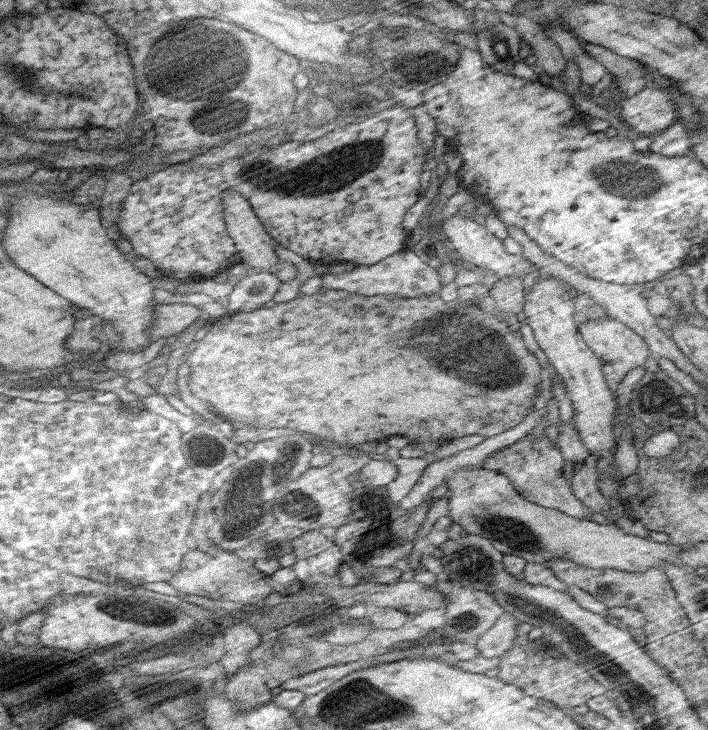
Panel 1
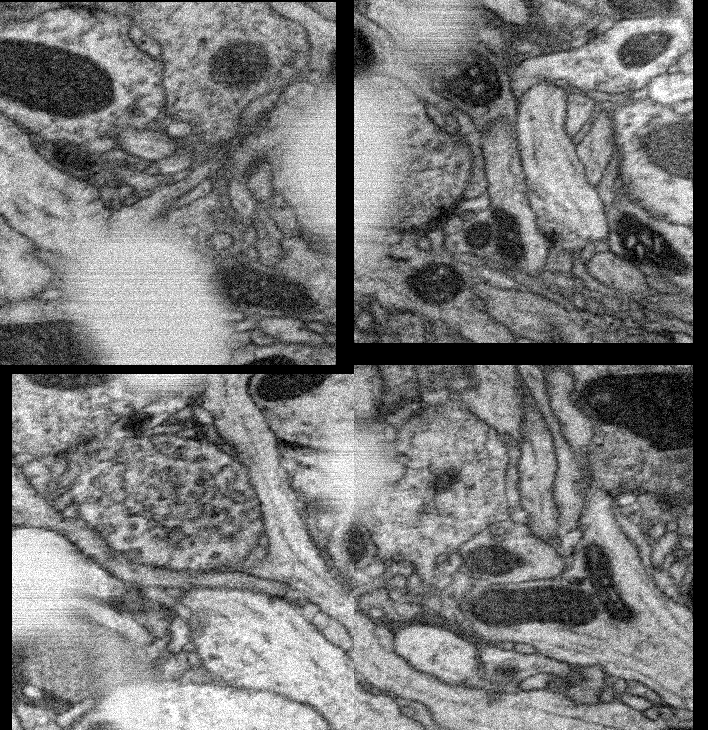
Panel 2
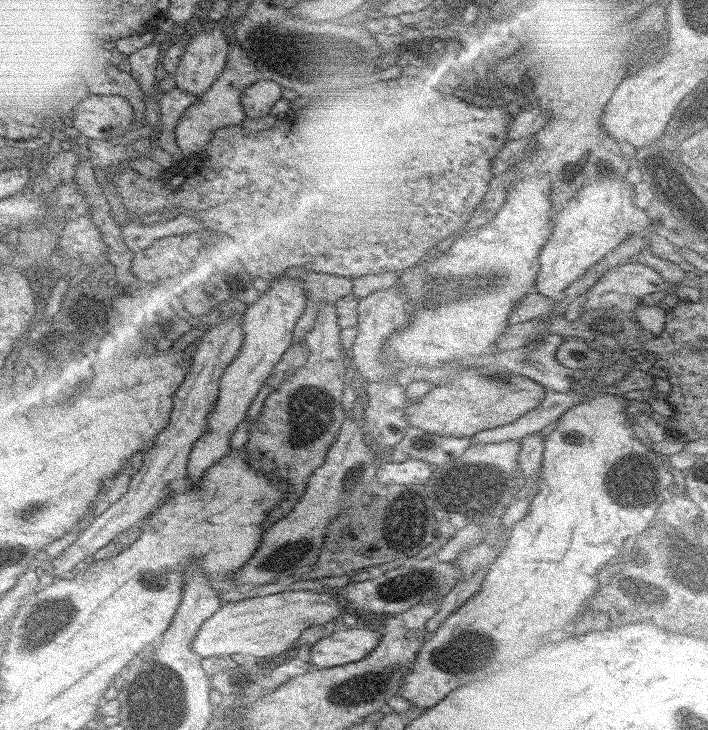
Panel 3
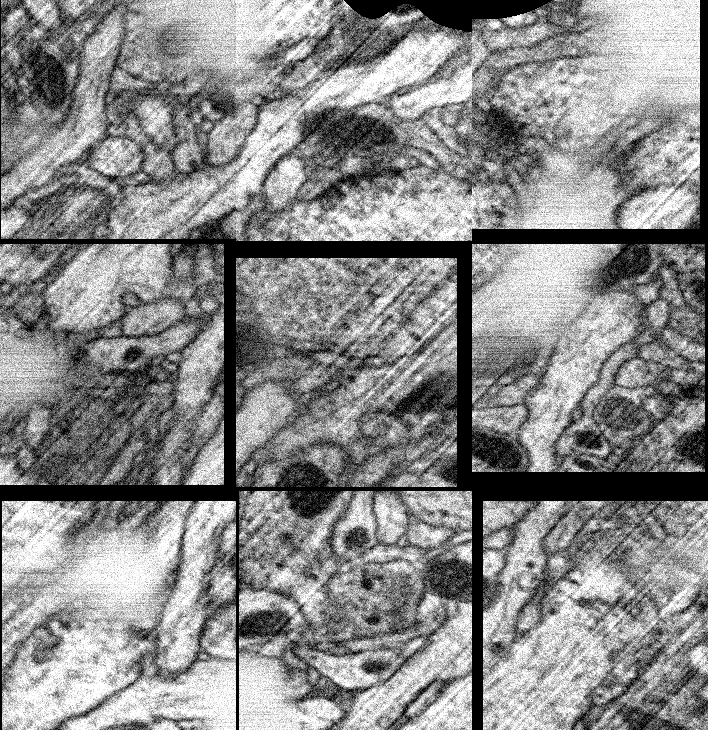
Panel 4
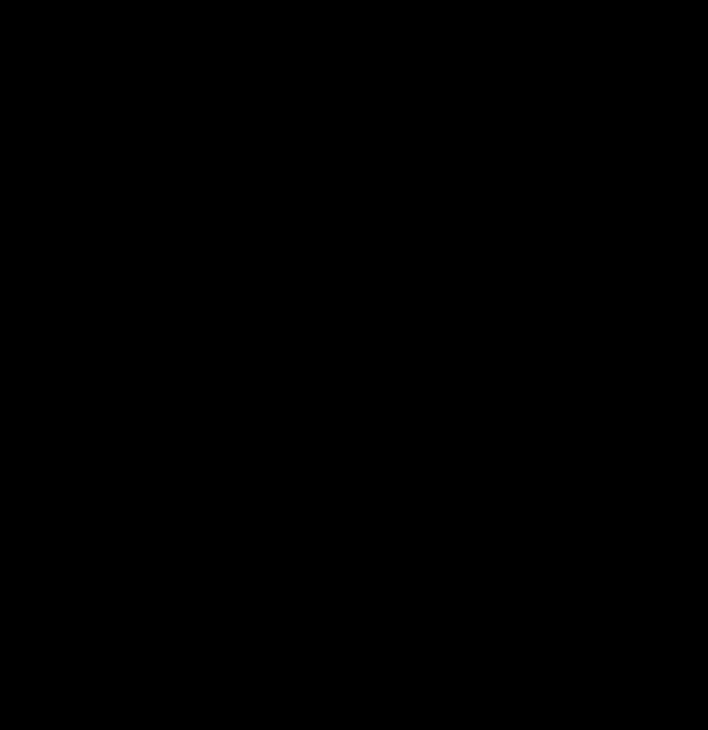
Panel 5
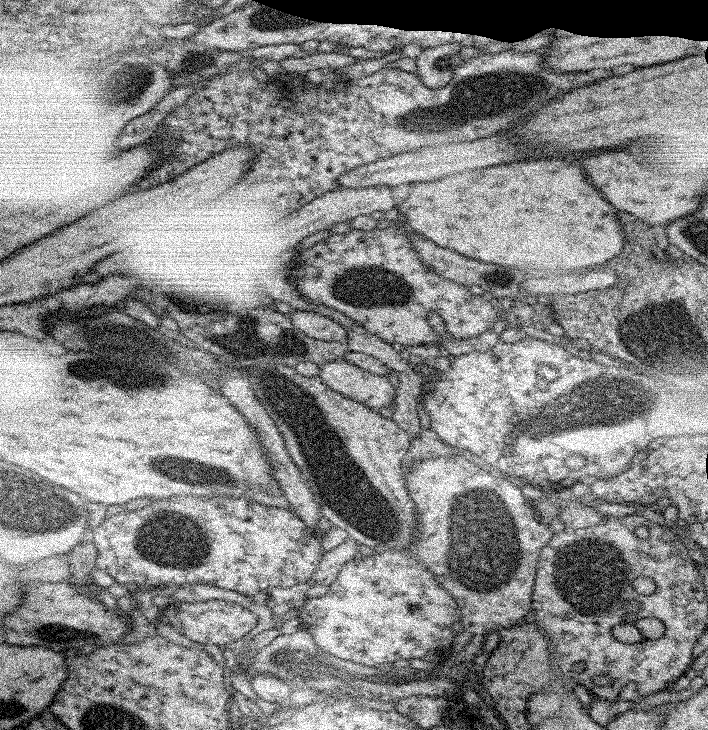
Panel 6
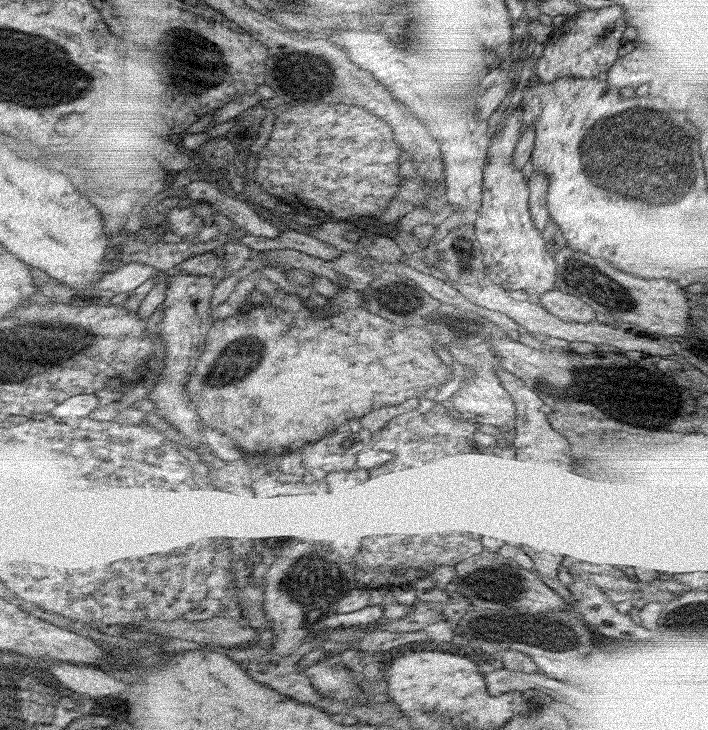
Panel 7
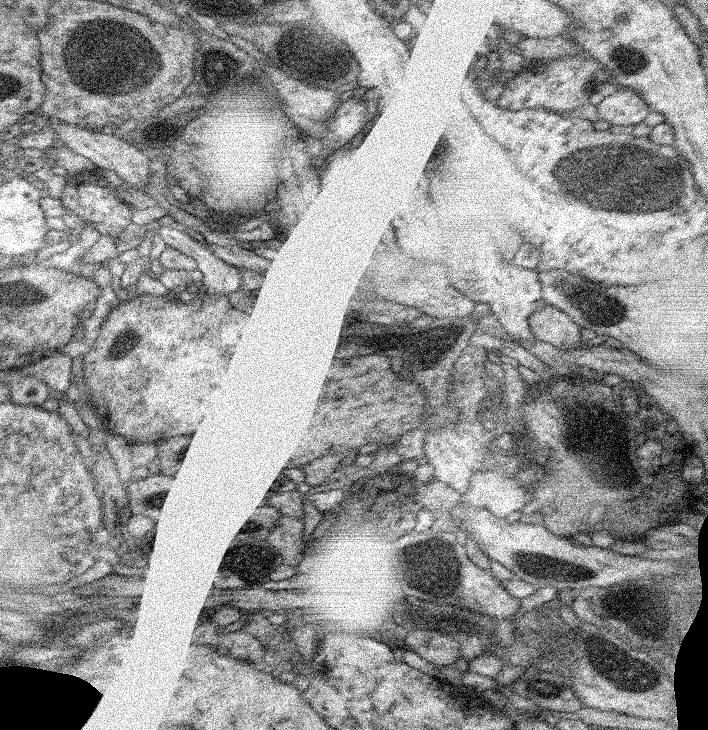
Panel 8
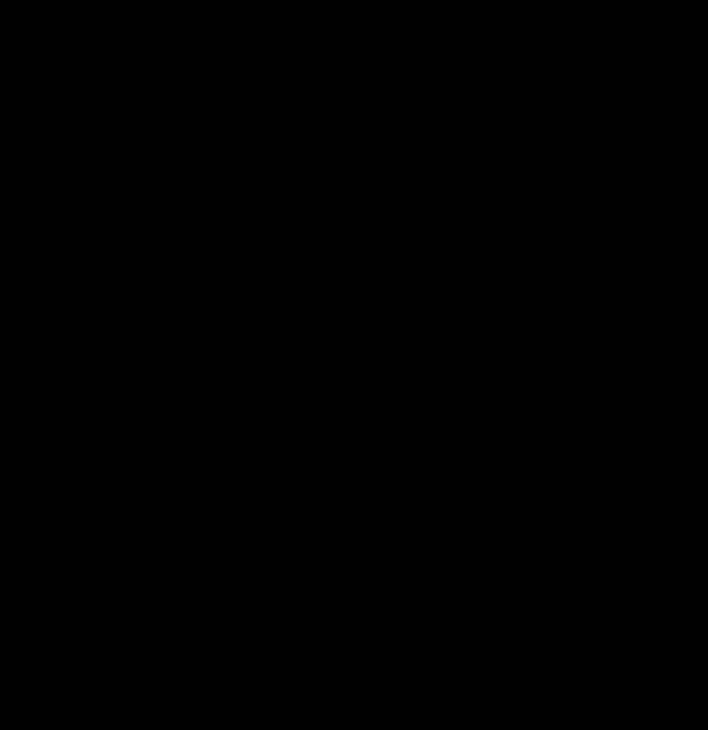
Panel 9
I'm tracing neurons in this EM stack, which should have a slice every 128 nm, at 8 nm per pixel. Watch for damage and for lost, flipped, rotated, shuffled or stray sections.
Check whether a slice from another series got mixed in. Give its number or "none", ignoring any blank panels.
6

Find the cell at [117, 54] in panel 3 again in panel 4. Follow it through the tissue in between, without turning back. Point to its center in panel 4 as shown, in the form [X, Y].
[157, 163]

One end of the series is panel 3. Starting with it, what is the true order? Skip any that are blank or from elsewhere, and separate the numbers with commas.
3, 4, 2, 7, 8, 1

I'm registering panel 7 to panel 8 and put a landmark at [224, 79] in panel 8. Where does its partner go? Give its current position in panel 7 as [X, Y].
[319, 81]

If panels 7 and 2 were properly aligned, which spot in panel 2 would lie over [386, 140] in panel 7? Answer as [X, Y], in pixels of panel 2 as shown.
[418, 120]

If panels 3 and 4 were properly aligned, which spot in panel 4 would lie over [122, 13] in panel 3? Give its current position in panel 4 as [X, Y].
[166, 59]

